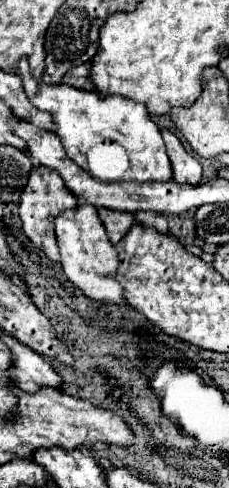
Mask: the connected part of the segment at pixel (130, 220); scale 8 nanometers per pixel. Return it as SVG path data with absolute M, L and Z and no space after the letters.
M98 209L98 215L106 227L106 233L110 237L110 243L116 245L134 225L134 215L132 213L122 213L122 211L112 211L112 209Z

